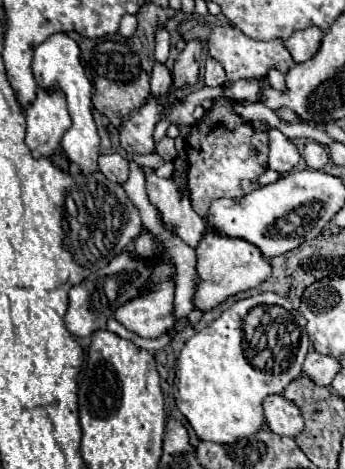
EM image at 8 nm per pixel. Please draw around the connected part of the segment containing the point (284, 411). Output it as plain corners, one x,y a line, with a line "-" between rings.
283,395
267,397
267,401
263,401
263,409
265,421
273,433
295,437
297,433
303,431
301,409
293,401
287,401

